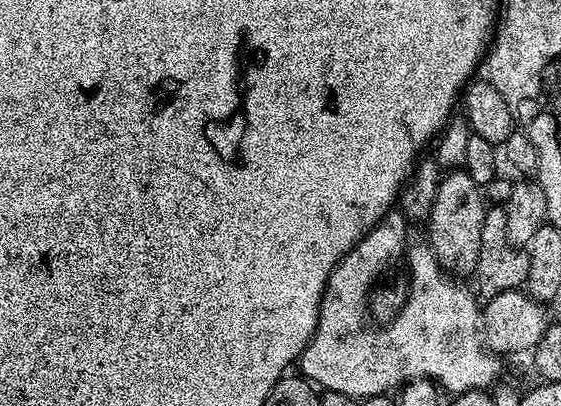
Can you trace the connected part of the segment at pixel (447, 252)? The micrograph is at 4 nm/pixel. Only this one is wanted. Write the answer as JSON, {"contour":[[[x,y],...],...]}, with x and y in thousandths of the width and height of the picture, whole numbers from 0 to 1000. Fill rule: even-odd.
{"contour":[[[804,421],[797,429],[784,443],[768,527],[758,544],[759,591],[788,663],[806,677],[840,677],[845,675],[850,638],[857,628],[857,559],[868,527],[865,488],[857,461],[843,451],[831,421]]]}

